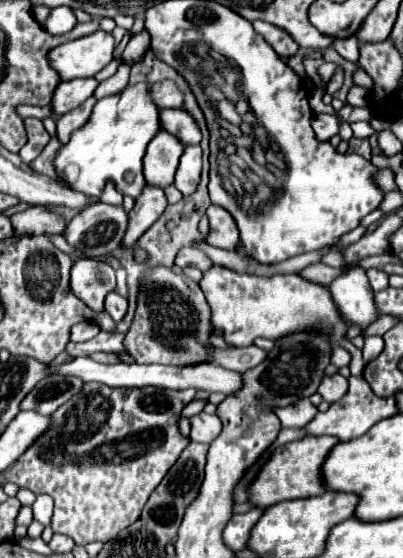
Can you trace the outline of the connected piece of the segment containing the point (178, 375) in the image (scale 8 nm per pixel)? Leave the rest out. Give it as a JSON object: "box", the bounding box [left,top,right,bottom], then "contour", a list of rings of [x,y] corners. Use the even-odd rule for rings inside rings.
{"box":[48,357,242,395],"contour":[[[76,357],[74,361],[66,361],[60,365],[48,365],[50,375],[74,375],[82,381],[100,381],[108,387],[162,387],[162,389],[188,389],[194,387],[198,391],[234,395],[242,389],[242,373],[224,369],[214,363],[200,363],[194,367],[166,367],[166,365],[138,365],[138,363],[118,363],[118,365],[100,365],[90,357]]]}

